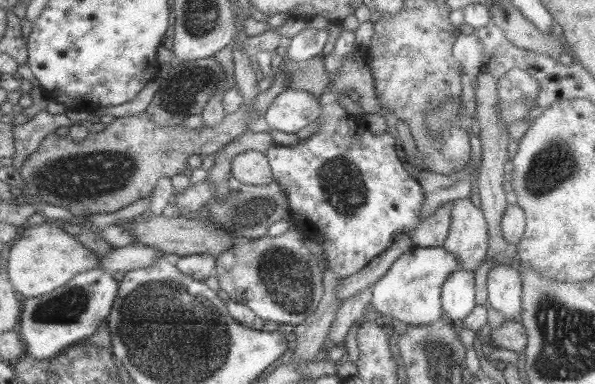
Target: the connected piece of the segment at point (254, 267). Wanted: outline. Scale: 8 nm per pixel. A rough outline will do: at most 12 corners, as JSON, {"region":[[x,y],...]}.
{"region":[[293,224],[216,257],[229,300],[296,326],[322,272]]}

